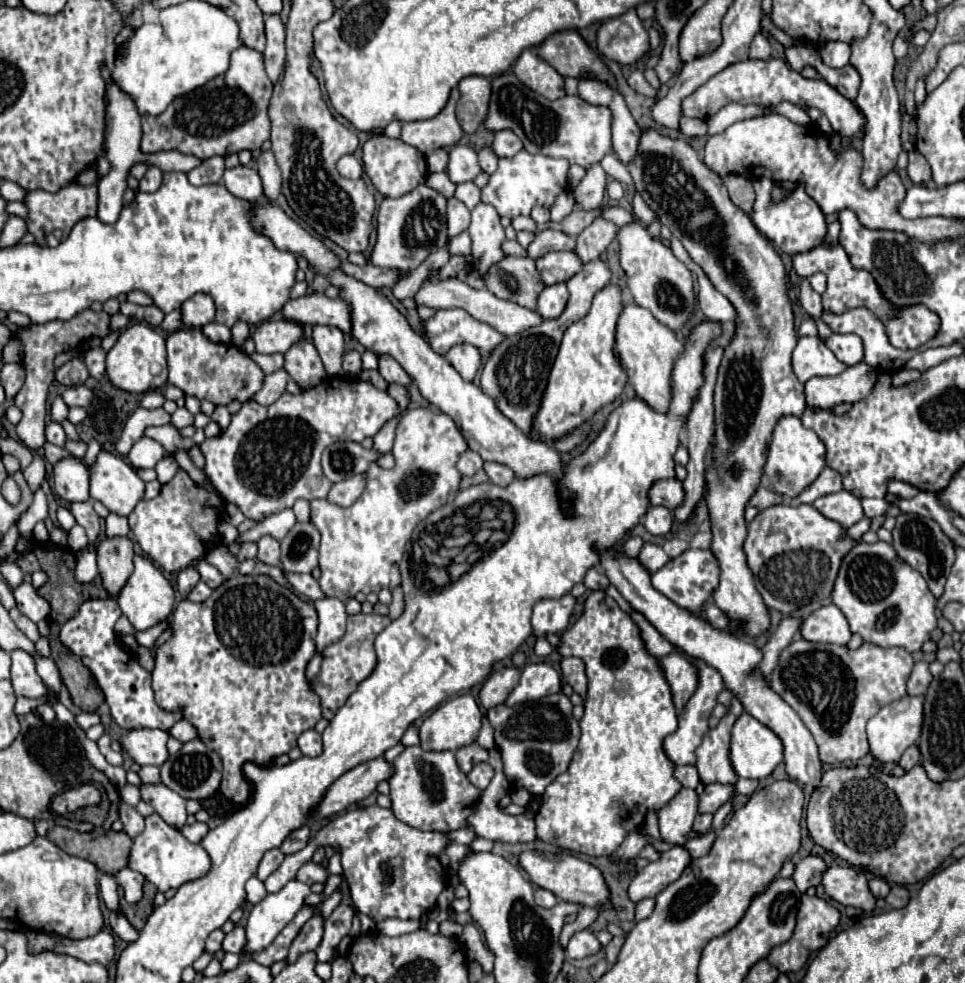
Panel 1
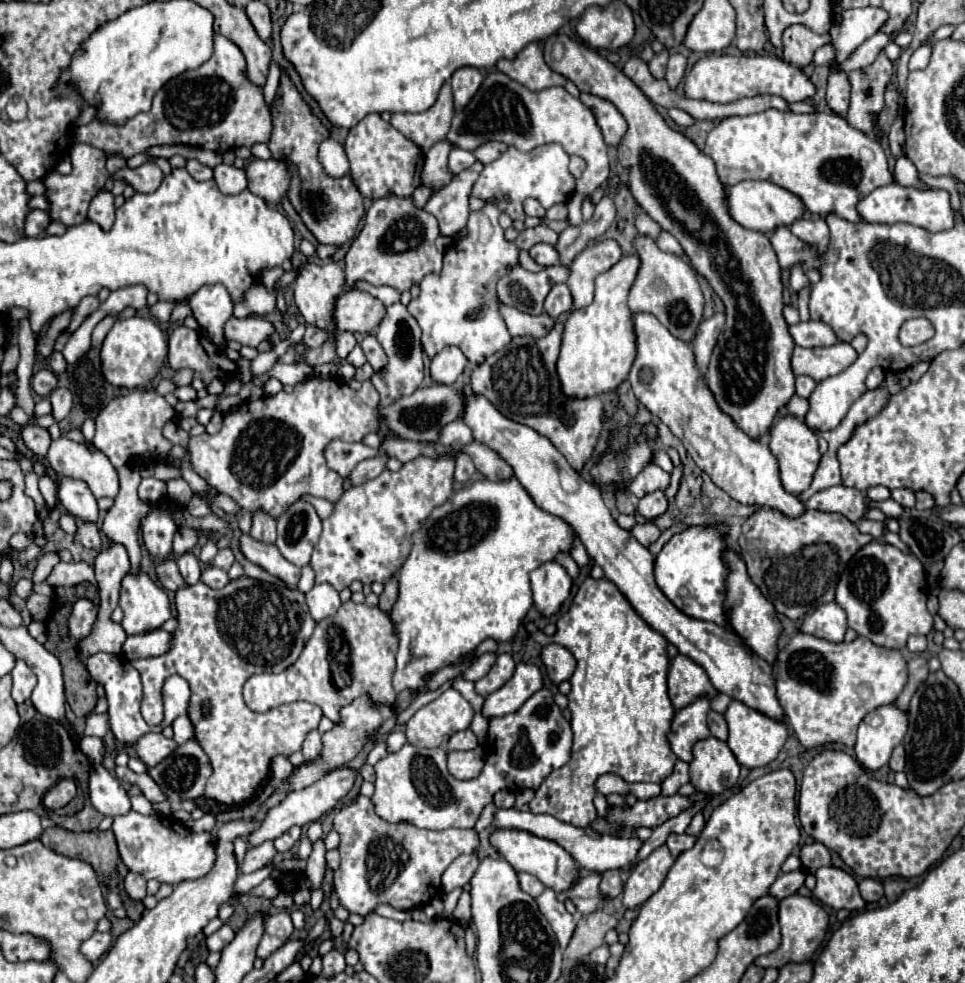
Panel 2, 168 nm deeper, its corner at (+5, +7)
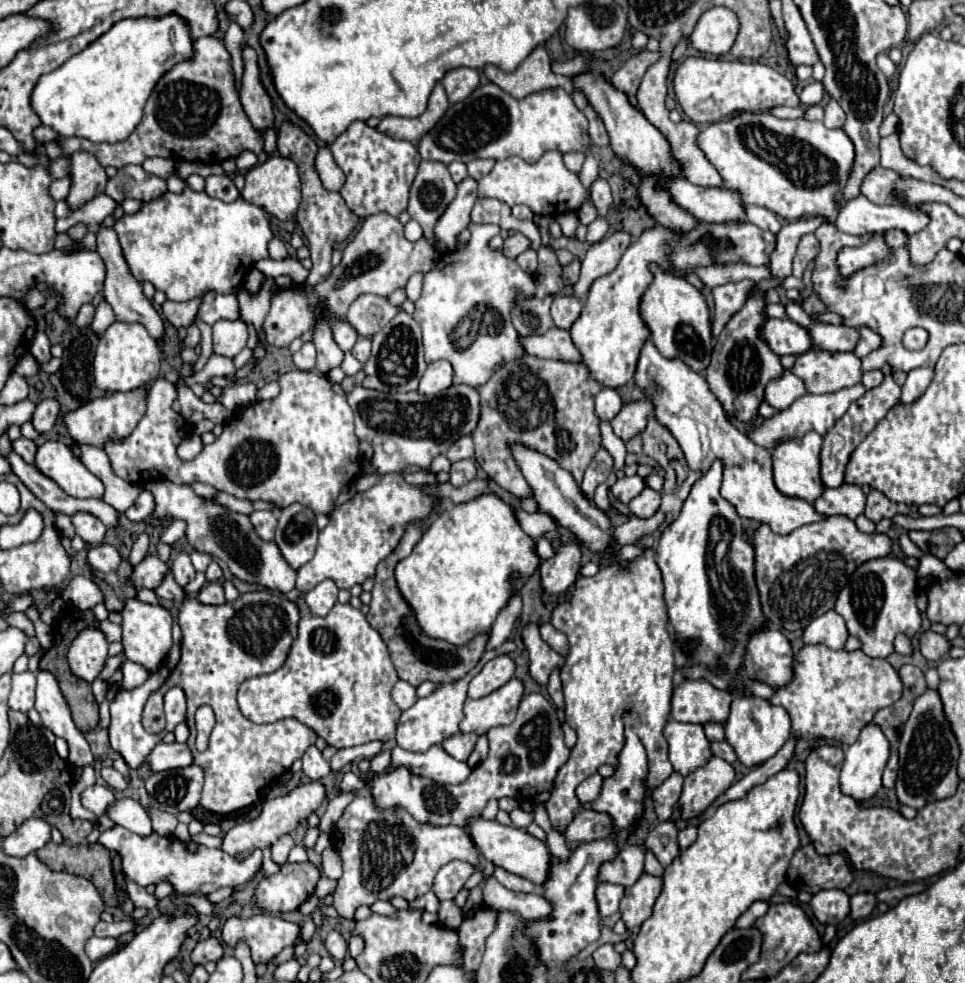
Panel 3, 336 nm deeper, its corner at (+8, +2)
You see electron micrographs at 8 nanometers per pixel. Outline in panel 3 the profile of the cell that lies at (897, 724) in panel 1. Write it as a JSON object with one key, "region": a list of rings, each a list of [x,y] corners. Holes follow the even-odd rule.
{"region":[[[865,726],[861,730],[857,742],[851,744],[845,752],[845,762],[843,762],[841,776],[839,776],[841,792],[851,796],[857,802],[873,798],[881,788],[881,774],[883,774],[887,760],[889,760],[889,742],[887,742],[885,734],[881,732],[879,726]]]}

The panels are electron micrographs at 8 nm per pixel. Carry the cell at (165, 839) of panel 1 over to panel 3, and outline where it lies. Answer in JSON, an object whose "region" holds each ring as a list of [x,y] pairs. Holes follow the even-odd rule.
{"region":[[[115,826],[103,832],[97,842],[107,850],[117,850],[121,854],[123,870],[129,880],[137,882],[139,886],[159,884],[161,880],[167,880],[179,894],[211,894],[225,886],[237,888],[247,880],[251,880],[261,868],[261,850],[255,850],[245,860],[237,860],[219,848],[205,848],[205,846],[199,846],[199,850],[191,854],[185,848],[185,844],[175,836],[159,836],[153,832],[149,838],[141,838],[125,830],[123,826]]]}

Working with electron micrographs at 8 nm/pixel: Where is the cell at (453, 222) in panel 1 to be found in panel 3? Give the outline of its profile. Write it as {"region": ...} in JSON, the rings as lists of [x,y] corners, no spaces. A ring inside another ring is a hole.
{"region":[[[465,178],[457,186],[455,200],[447,206],[445,214],[437,222],[435,234],[437,234],[439,252],[451,252],[455,248],[459,232],[465,230],[471,222],[469,214],[471,214],[475,200],[477,200],[477,182],[473,178]]]}

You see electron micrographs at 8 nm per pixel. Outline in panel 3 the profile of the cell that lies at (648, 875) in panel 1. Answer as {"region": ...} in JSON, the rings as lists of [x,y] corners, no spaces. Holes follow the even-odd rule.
{"region":[[[643,874],[637,884],[625,888],[625,898],[621,900],[621,916],[629,930],[637,930],[653,912],[653,904],[661,894],[661,878]]]}

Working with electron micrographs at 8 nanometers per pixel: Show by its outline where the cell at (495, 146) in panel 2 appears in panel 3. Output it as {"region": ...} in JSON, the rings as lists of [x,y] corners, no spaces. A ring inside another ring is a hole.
{"region":[[[473,160],[467,164],[467,172],[473,180],[481,180],[487,172],[491,172],[493,166],[495,166],[495,160]]]}

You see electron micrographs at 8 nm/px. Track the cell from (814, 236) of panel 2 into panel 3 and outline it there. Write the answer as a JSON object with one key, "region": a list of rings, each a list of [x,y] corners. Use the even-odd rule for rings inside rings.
{"region":[[[807,234],[801,238],[799,242],[799,248],[797,248],[797,254],[795,254],[795,260],[793,260],[793,276],[795,278],[801,278],[807,264],[819,254],[819,240],[813,236],[813,234]]]}

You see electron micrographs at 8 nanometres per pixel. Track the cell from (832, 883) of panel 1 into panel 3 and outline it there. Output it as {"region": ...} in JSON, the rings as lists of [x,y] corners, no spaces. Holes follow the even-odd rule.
{"region":[[[821,890],[809,906],[821,924],[841,924],[849,914],[849,896],[843,890]]]}

